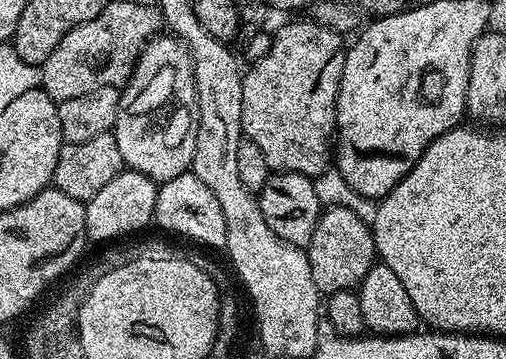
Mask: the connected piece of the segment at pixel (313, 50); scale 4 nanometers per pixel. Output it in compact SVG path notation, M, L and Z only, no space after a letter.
M293 21L273 33L271 51L263 59L252 62L241 78L243 87L242 134L267 159L270 170L279 173L298 173L316 179L331 165L337 131L337 96L347 52L342 34L323 27L318 21Z

